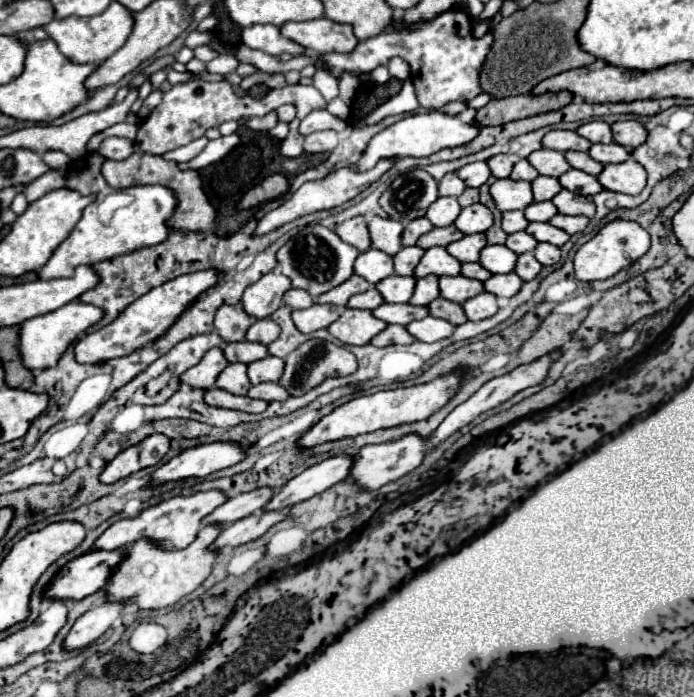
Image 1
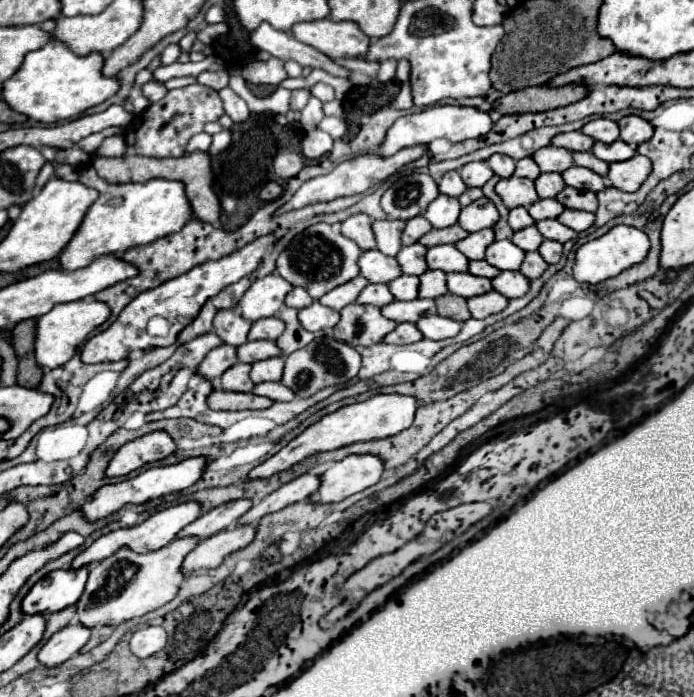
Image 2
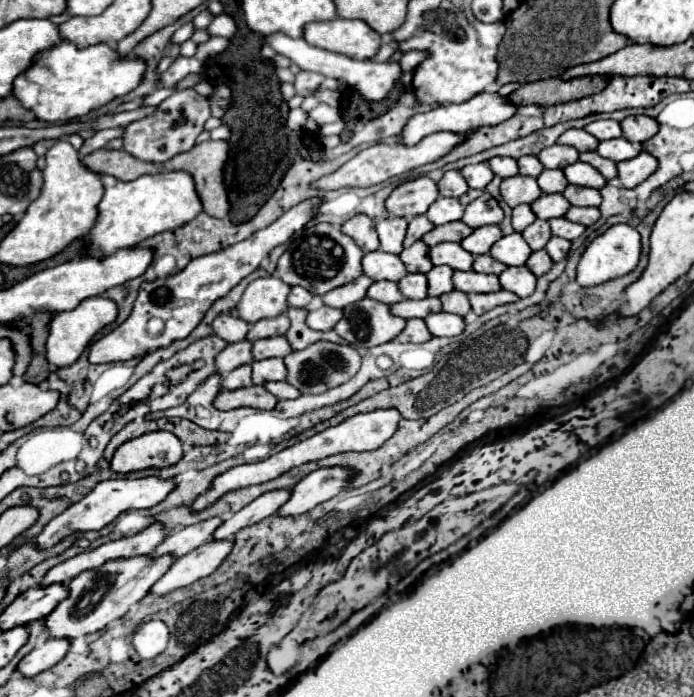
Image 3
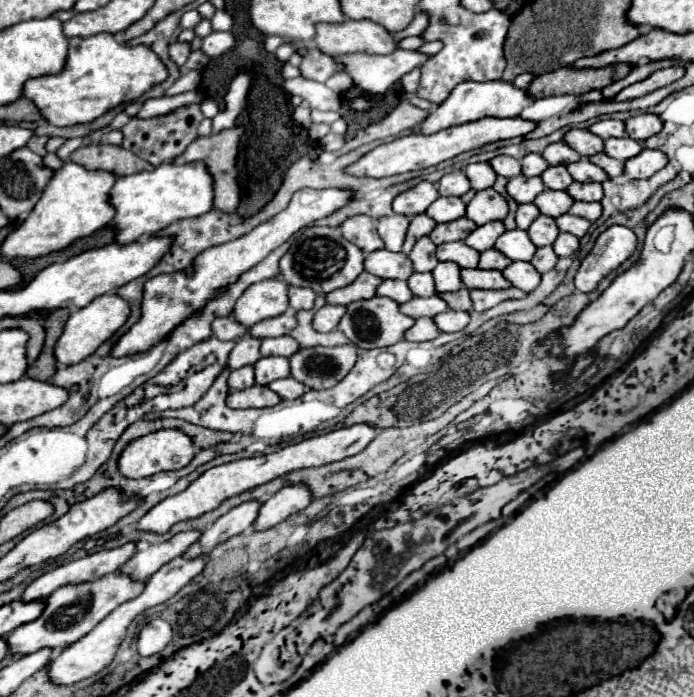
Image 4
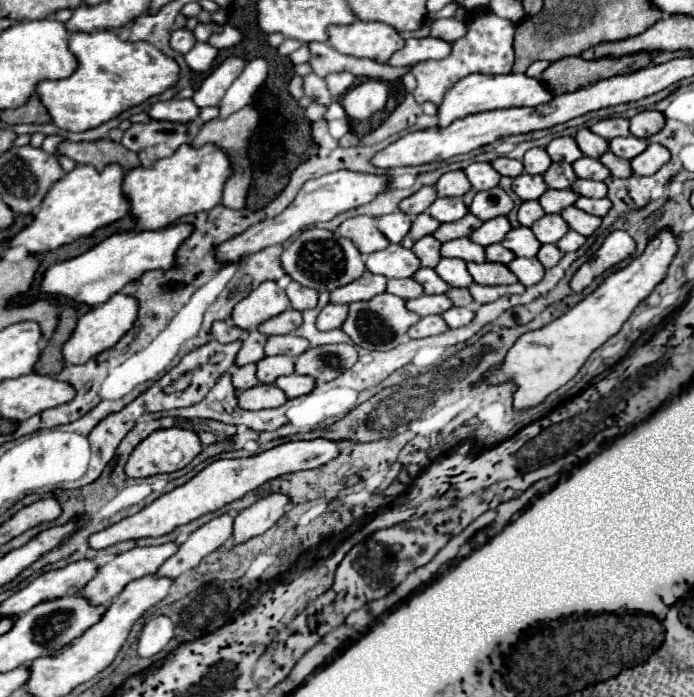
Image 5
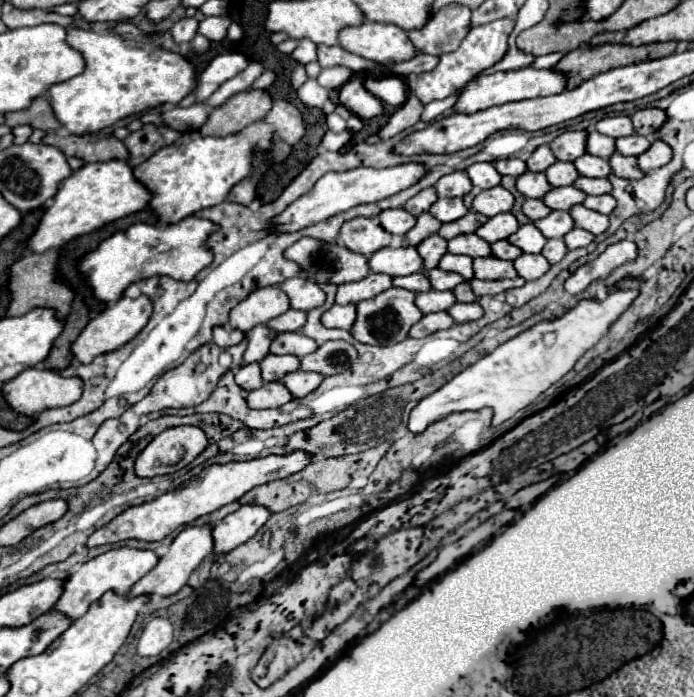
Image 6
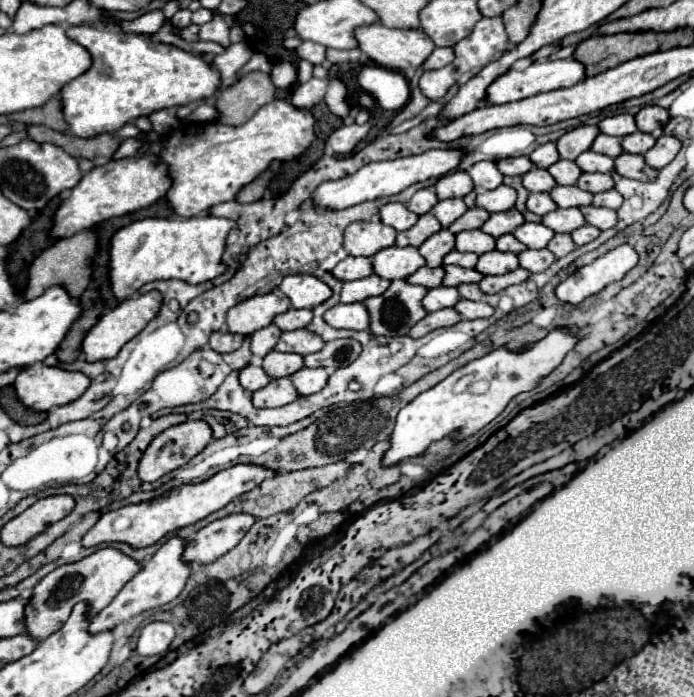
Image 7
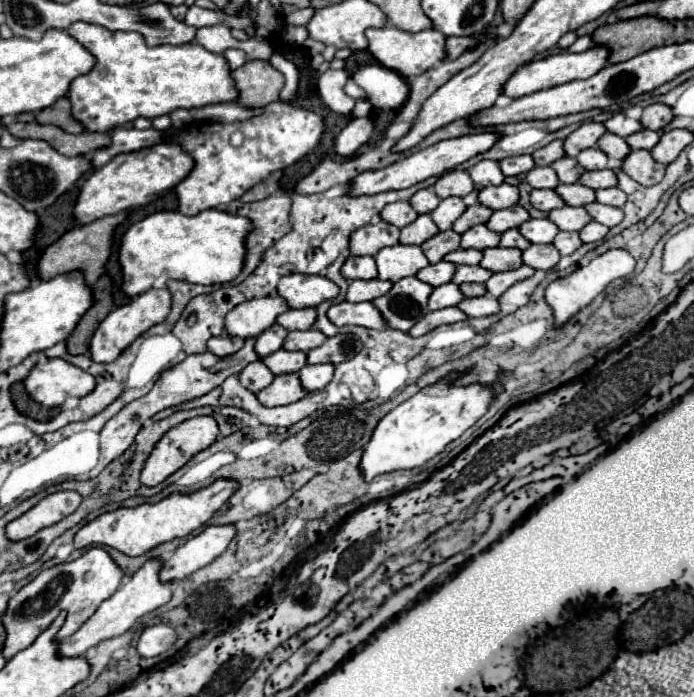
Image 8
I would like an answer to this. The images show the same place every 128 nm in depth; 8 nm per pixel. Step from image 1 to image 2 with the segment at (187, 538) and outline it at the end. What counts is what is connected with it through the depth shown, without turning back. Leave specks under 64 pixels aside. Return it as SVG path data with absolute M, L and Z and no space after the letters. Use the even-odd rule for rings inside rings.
M182 502L182 504L176 504L176 506L170 506L170 508L164 508L160 512L154 512L152 516L148 516L144 522L140 522L138 526L132 526L132 528L120 528L120 530L112 530L104 536L100 536L92 546L88 546L84 552L80 552L72 566L74 570L82 568L82 566L88 566L92 562L98 562L98 560L104 560L108 556L112 556L116 550L120 550L122 546L128 546L132 548L134 552L154 552L154 550L160 550L164 546L168 546L170 542L176 540L178 532L188 526L190 522L194 522L200 514L202 514L202 504L200 502Z

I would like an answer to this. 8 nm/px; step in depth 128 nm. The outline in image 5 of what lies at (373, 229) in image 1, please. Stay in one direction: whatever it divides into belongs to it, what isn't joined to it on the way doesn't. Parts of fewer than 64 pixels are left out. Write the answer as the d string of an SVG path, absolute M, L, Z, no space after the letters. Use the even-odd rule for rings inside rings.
M392 212L378 218L378 230L390 240L390 244L400 244L412 226L412 218L404 212Z

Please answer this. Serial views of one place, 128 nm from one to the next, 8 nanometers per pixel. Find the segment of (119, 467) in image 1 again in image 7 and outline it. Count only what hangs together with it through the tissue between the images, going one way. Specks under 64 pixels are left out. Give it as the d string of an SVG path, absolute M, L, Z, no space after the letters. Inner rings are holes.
M204 420L184 422L184 424L178 424L178 426L172 426L172 428L164 430L164 432L160 432L150 442L150 446L146 448L144 456L140 458L140 464L138 464L138 476L140 476L140 480L142 482L156 482L164 474L168 474L168 472L184 466L186 462L192 460L192 456L200 454L210 440L212 440L212 430L210 430L210 426Z

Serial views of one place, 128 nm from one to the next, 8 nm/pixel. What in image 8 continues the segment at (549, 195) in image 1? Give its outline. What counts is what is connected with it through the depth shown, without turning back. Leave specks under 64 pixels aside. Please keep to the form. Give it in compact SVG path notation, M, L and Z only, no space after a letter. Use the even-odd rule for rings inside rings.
M568 156L556 160L556 162L552 164L552 168L554 168L554 172L558 174L558 178L560 178L562 184L574 184L574 182L578 182L578 178L584 174L584 168L582 168L574 158L568 158Z

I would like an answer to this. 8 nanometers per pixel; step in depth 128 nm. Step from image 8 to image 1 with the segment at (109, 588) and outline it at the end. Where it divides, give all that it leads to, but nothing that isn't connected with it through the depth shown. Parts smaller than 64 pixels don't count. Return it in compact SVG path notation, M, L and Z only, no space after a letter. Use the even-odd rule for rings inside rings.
M256 488L252 492L238 494L230 500L226 500L208 518L204 518L204 524L232 524L240 518L246 518L254 512L264 510L266 504L272 500L272 496L274 496L272 488Z

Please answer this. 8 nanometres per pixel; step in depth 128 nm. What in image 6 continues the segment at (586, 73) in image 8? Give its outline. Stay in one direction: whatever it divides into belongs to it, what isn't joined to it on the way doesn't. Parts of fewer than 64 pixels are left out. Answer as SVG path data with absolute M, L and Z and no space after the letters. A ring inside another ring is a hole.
M528 66L528 68L520 68L520 70L480 74L460 90L458 100L454 104L454 112L456 114L474 114L478 110L486 110L490 106L498 106L498 104L506 104L506 102L560 94L564 88L566 88L566 74L556 72L556 70L536 70L536 68Z

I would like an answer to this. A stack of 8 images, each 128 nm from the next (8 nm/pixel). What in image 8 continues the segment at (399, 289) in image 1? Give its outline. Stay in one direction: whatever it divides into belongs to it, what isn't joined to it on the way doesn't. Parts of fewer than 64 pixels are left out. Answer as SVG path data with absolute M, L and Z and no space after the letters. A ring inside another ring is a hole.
M456 266L456 274L452 278L454 284L464 284L464 282L478 282L484 284L492 272L484 270L482 266Z

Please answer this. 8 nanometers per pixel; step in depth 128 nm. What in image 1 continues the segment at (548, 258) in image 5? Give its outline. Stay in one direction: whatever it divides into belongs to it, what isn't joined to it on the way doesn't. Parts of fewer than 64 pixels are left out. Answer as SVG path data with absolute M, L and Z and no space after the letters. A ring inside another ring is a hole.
M526 252L526 254L520 254L520 256L518 256L518 262L516 262L514 272L516 272L524 282L534 280L540 270L542 270L542 264L534 258L532 252Z

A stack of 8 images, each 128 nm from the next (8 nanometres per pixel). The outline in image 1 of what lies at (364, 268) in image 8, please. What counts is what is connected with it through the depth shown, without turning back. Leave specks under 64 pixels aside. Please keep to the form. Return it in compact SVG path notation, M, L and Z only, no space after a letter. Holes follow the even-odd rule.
M312 224L302 228L294 238L290 238L280 250L278 250L278 264L280 272L292 280L294 288L306 290L312 298L318 298L320 294L340 286L344 280L348 280L354 274L354 260L358 258L358 250L336 236L334 230Z

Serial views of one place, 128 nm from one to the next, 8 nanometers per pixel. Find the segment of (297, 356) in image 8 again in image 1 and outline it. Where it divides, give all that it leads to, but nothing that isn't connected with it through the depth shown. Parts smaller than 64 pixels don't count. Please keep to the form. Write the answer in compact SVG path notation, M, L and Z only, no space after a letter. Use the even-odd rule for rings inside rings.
M266 356L262 360L248 364L248 378L252 384L278 382L282 372L284 372L284 360L276 356Z

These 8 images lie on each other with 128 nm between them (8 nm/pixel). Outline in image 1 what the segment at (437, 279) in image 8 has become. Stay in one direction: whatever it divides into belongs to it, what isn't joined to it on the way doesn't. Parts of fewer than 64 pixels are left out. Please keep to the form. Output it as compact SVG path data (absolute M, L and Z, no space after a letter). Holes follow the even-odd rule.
M370 288L370 290L366 290L366 292L362 292L362 294L356 294L356 296L352 296L350 300L348 300L348 308L364 308L364 310L374 310L376 306L380 306L384 300L382 300L382 296L376 292L376 288Z

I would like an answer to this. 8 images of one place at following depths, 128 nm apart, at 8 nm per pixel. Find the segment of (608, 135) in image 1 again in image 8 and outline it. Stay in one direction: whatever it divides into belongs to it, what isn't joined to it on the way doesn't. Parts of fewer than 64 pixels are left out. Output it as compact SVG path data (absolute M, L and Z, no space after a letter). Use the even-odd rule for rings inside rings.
M622 112L620 114L614 114L610 120L606 120L604 126L606 126L608 132L612 132L616 136L622 136L622 138L626 138L626 136L642 130L642 124L638 120L632 120L626 114L622 114Z

